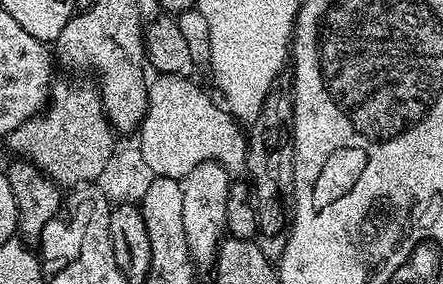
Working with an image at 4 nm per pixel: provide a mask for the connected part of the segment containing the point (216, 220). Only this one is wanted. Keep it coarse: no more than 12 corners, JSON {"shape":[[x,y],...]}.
{"shape":[[214,161],[182,180],[193,268],[211,268],[226,235],[229,171]]}

